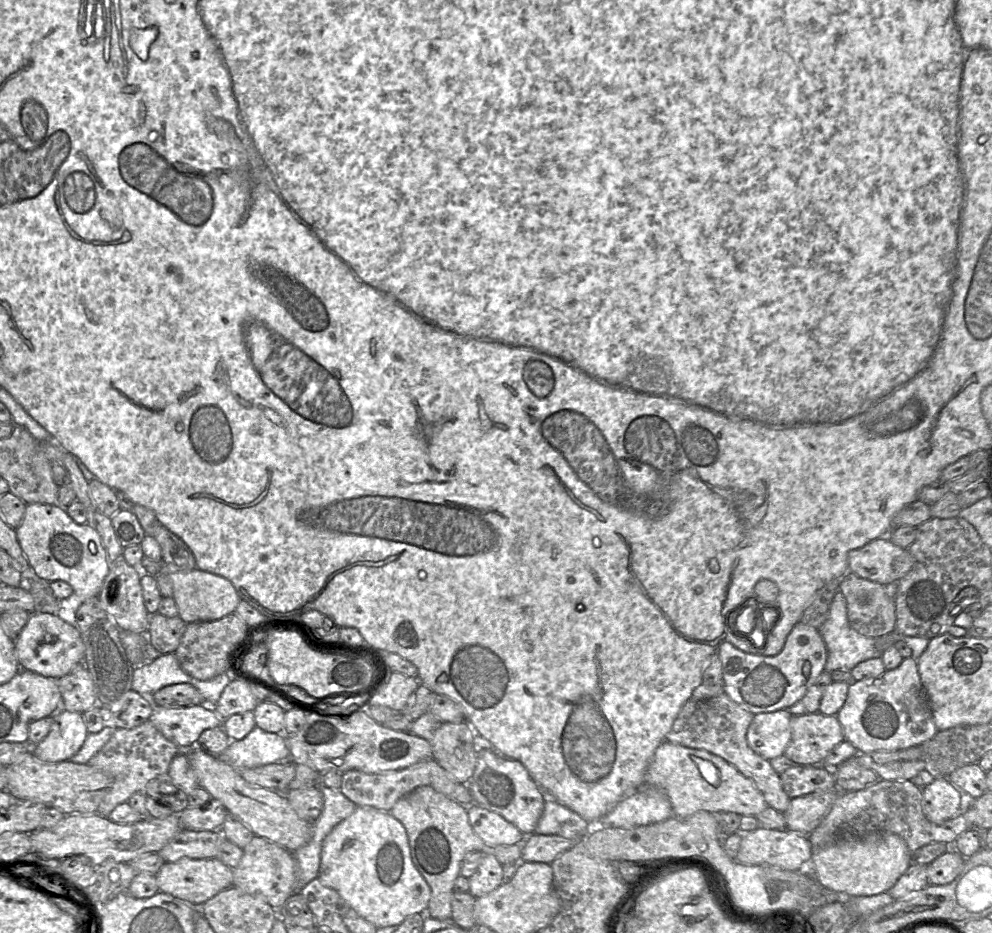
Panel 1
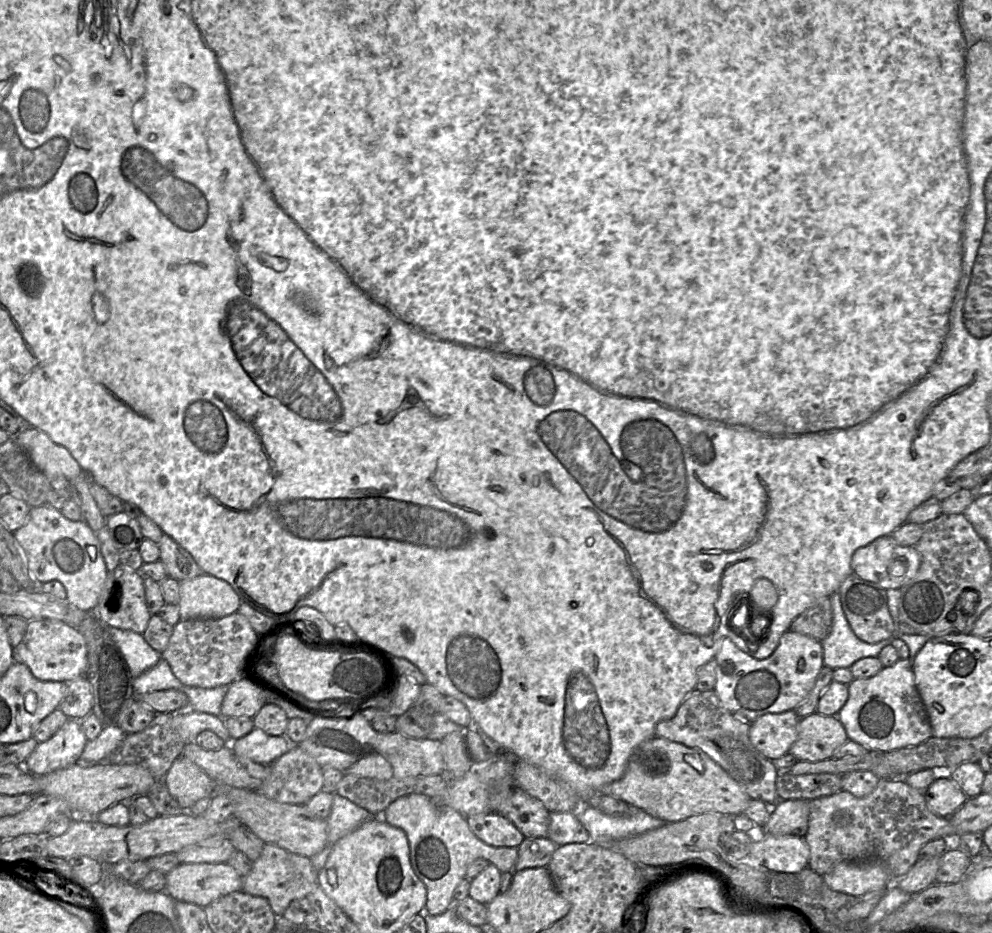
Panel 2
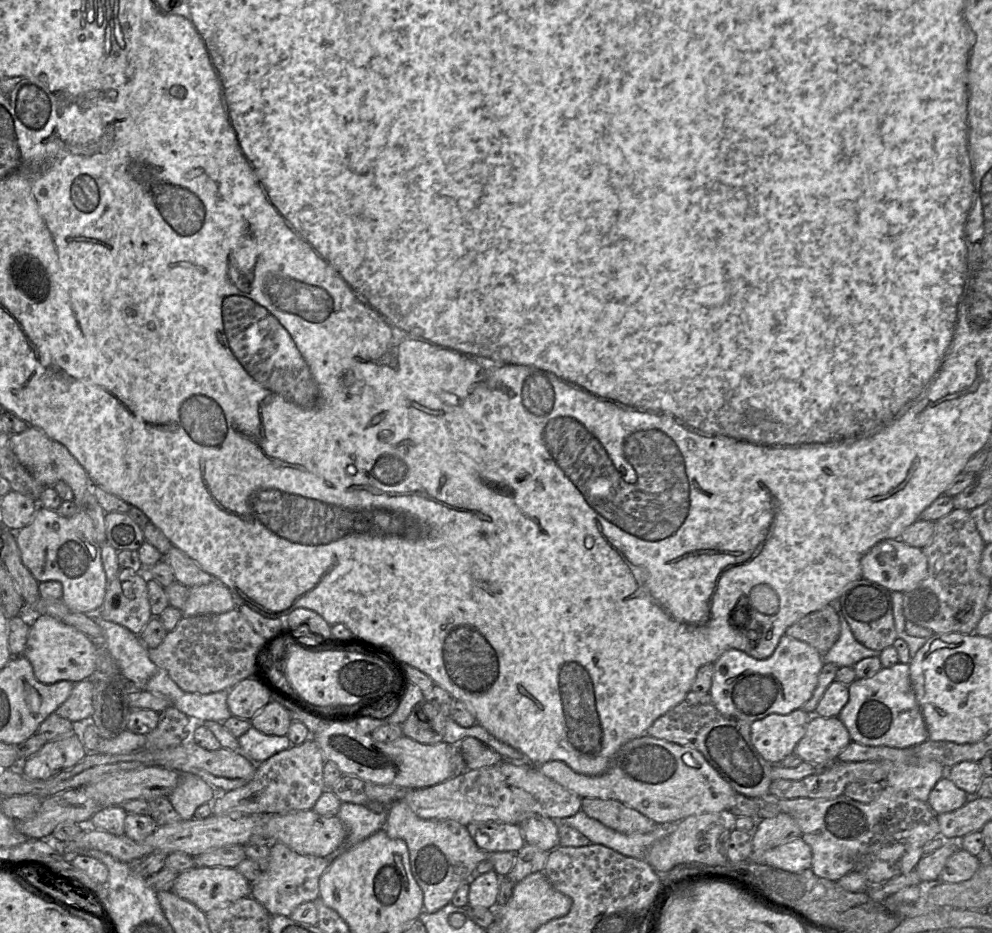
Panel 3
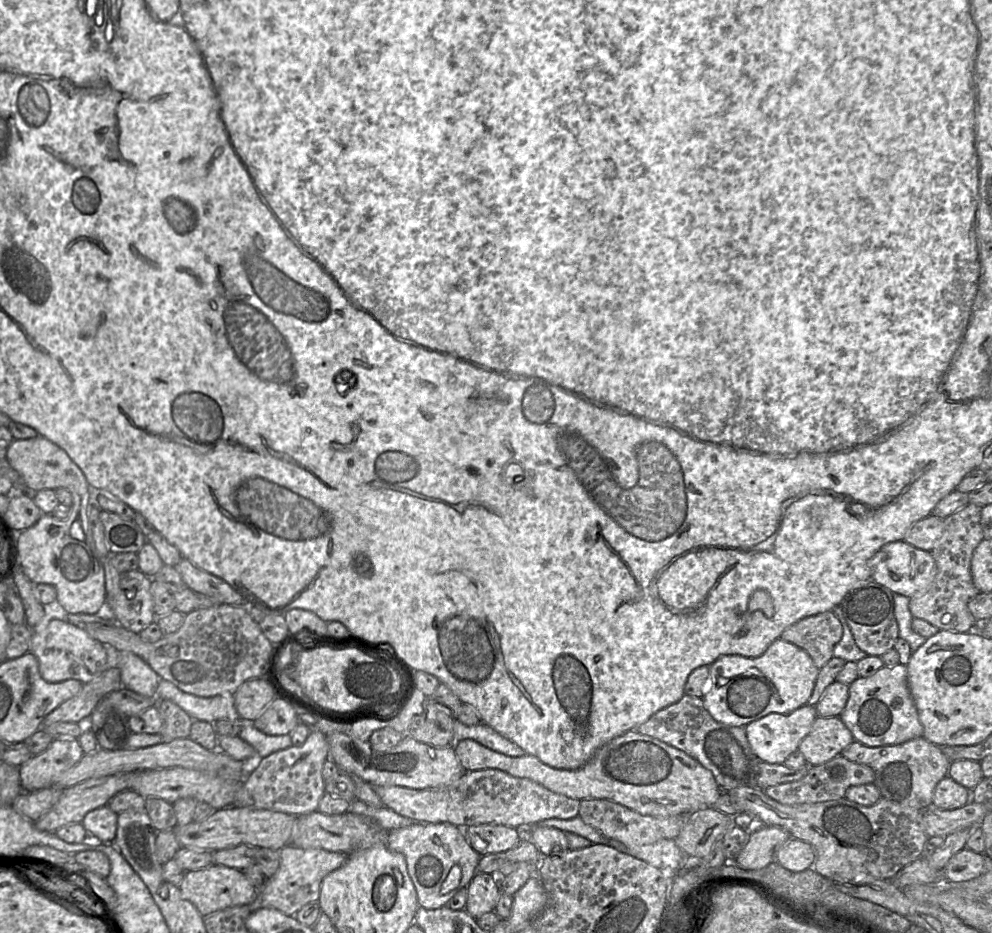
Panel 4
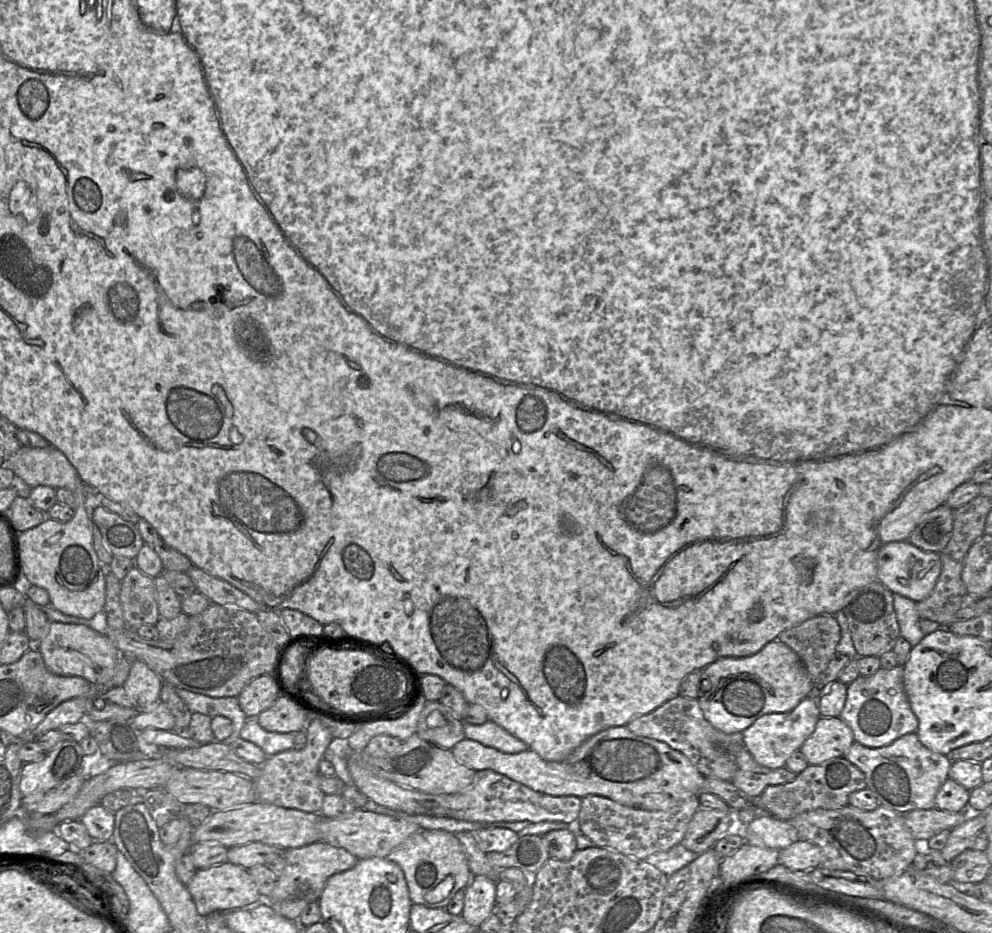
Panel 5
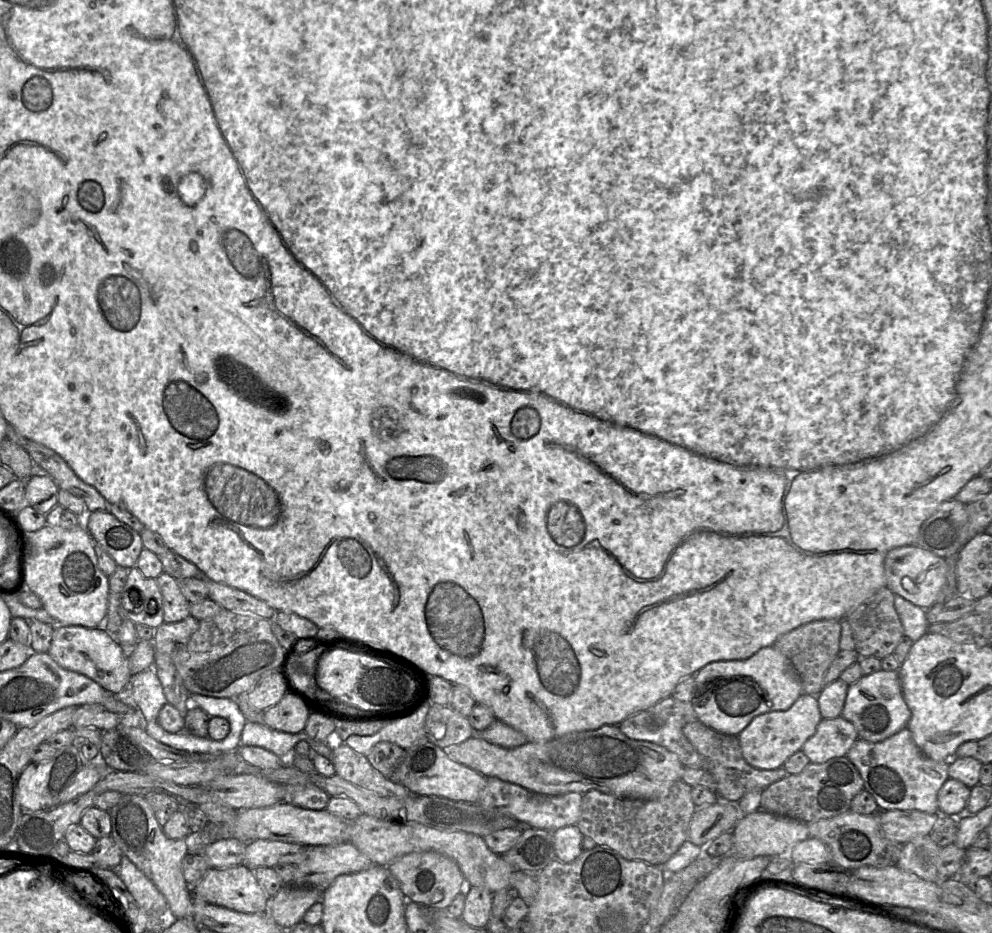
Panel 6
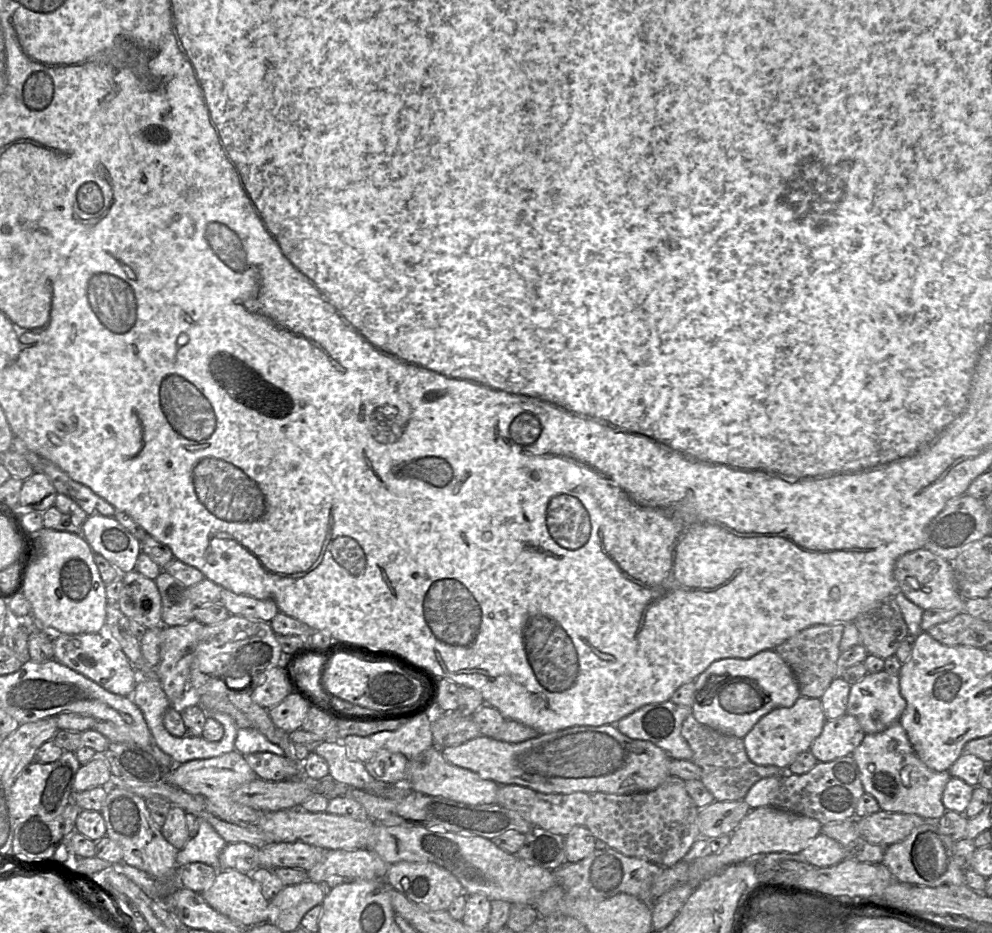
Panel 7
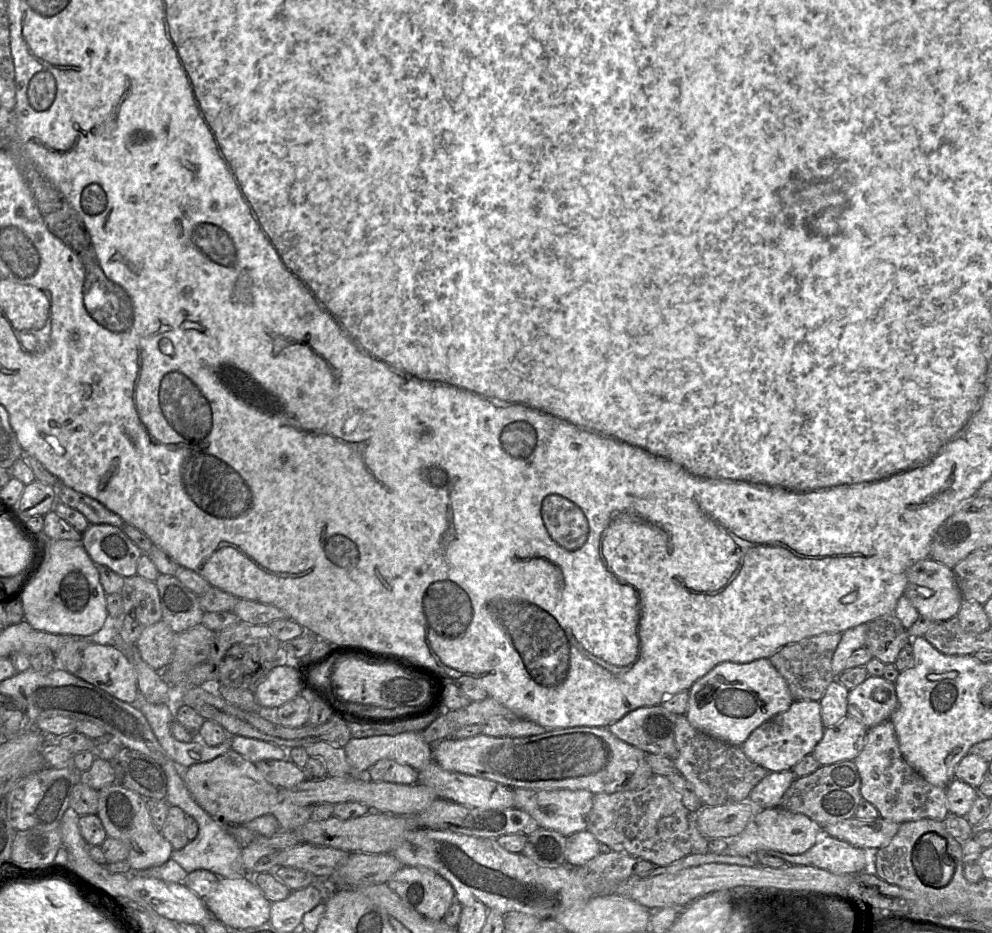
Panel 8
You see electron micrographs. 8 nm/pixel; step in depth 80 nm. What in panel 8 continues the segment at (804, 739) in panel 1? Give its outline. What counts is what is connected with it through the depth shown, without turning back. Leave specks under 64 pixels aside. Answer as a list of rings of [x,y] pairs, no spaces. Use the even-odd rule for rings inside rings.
[[[847,715],[839,723],[826,727],[824,735],[811,753],[820,765],[854,760],[863,750],[868,728]]]

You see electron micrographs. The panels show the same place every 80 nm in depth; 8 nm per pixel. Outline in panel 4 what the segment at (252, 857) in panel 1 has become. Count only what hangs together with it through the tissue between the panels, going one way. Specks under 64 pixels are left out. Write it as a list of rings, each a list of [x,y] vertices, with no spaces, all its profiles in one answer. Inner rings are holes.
[[[288,844],[278,850],[279,868],[269,877],[267,885],[258,891],[258,905],[274,908],[285,915],[294,916],[299,909],[310,902],[317,902],[322,880],[334,870],[340,868],[348,856],[341,852],[323,849],[302,849]]]

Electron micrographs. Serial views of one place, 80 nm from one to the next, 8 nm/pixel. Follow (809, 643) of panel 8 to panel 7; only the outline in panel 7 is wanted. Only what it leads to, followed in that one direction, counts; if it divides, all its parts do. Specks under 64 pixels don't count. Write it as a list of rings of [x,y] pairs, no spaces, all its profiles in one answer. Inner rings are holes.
[[[840,623],[812,625],[789,637],[774,649],[791,668],[801,696],[820,699],[836,677],[842,634],[843,624]]]

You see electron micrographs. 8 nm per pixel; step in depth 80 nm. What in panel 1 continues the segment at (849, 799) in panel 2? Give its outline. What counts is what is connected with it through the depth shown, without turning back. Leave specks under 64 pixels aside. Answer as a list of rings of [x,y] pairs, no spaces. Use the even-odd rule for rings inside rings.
[[[878,780],[876,783],[858,791],[839,792],[831,810],[820,825],[808,835],[813,852],[833,843],[843,840],[858,840],[873,833],[892,833],[901,837],[910,853],[934,842],[944,842],[953,845],[960,834],[971,829],[964,816],[964,811],[943,824],[934,824],[924,815],[922,810],[922,788],[911,780]]]

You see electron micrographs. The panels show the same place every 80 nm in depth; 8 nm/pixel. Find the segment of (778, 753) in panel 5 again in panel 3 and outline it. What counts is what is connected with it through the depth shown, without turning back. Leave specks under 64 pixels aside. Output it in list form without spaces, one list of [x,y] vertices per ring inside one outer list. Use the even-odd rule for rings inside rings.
[[[802,708],[786,715],[769,714],[751,723],[751,741],[767,762],[778,764],[794,753],[812,715],[816,714],[808,714]]]

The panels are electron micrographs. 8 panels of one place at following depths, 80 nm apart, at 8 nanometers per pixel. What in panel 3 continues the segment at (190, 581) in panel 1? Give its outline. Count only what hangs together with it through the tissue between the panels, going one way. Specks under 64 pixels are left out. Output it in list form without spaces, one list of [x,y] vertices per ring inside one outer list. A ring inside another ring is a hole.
[[[221,581],[189,588],[187,601],[181,610],[183,617],[205,614],[222,614],[235,609],[228,587]]]

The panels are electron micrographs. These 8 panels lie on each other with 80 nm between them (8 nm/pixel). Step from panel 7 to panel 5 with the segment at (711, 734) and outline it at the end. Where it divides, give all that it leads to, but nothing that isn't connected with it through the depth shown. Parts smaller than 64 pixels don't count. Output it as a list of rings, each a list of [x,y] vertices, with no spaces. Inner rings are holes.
[[[741,745],[735,760],[737,769],[731,783],[749,796],[760,796],[768,786],[787,783],[797,777],[795,772],[785,766],[771,769],[758,764],[745,745]]]

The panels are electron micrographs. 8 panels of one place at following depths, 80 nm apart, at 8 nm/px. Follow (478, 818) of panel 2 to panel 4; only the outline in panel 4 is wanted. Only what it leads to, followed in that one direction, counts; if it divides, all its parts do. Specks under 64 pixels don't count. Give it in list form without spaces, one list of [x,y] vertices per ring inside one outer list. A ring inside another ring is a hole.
[[[480,824],[464,828],[470,846],[481,856],[505,852],[521,840],[521,830],[497,824]]]

